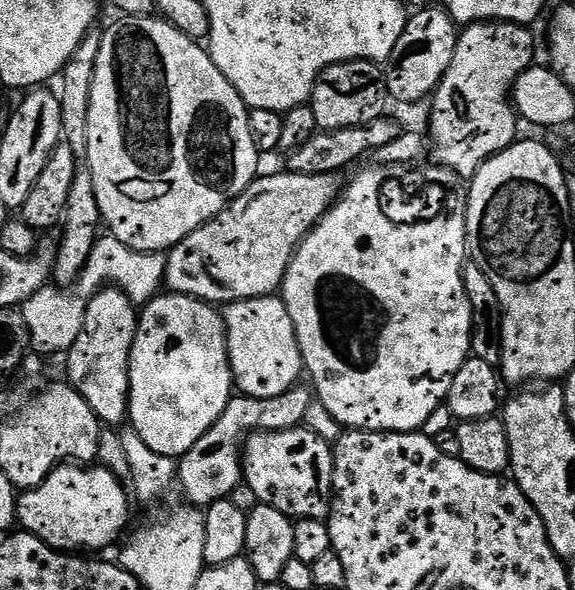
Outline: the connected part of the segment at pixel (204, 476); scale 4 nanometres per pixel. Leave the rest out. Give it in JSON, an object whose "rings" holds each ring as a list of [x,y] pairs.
{"rings":[[[309,385],[293,386],[275,398],[248,398],[245,396],[231,397],[228,408],[220,412],[220,420],[188,448],[186,454],[177,459],[177,485],[182,485],[186,493],[185,501],[195,508],[211,506],[216,500],[229,498],[230,493],[243,485],[244,475],[240,461],[240,451],[247,437],[264,430],[292,430],[303,425],[306,413],[310,410],[312,390]]]}

